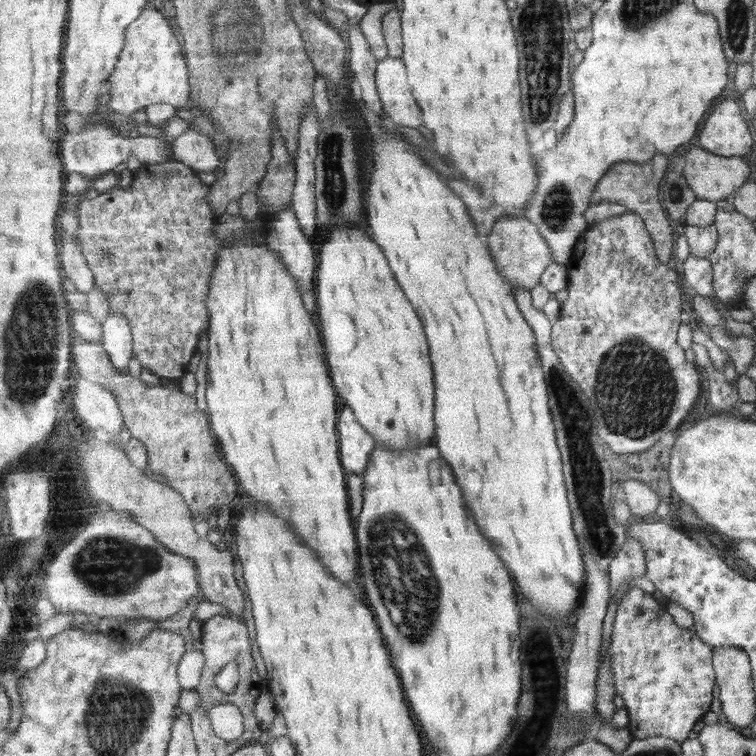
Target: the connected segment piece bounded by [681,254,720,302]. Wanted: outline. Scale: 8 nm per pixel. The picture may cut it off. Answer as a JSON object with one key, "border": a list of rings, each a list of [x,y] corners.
{"border":[[[691,254],[682,262],[683,278],[685,279],[686,286],[690,287],[694,294],[699,296],[709,297],[710,299],[717,299],[713,292],[712,281],[712,268],[710,262],[706,258],[695,257]]]}

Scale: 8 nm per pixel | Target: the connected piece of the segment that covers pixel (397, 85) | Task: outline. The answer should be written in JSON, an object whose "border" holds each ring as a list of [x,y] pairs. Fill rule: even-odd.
{"border":[[[391,56],[380,61],[376,72],[376,83],[389,123],[419,128],[423,126],[423,112],[411,92],[408,70],[403,62],[402,58]]]}

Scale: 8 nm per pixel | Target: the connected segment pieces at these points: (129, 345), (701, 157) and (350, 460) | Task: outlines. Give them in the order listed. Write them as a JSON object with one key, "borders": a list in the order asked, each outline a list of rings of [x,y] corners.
{"borders":[[[[111,310],[104,320],[102,345],[108,350],[110,359],[117,370],[129,368],[134,354],[134,338],[128,318]]],[[[693,144],[685,151],[683,160],[683,177],[686,178],[687,185],[698,200],[719,203],[721,200],[728,199],[733,192],[742,187],[745,181],[749,180],[749,168],[739,156],[717,156]]],[[[345,406],[339,417],[340,456],[345,469],[350,473],[364,474],[371,454],[378,442],[375,437],[357,420],[354,410]]]]}

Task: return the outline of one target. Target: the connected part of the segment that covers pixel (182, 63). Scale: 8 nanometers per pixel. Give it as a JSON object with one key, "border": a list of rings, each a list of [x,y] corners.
{"border":[[[151,5],[127,28],[126,43],[120,60],[108,78],[108,106],[117,113],[133,118],[136,112],[150,104],[172,104],[177,110],[190,107],[191,90],[188,60],[183,57],[184,46],[169,26],[162,10]]]}

